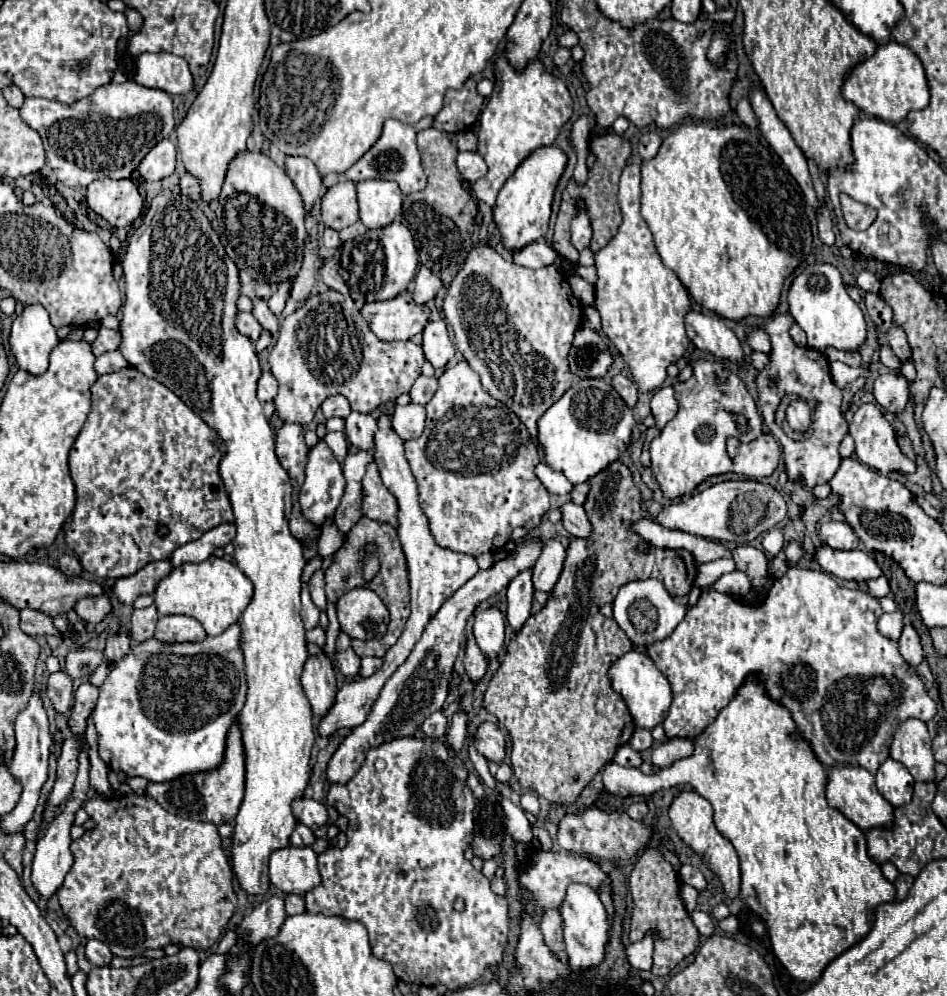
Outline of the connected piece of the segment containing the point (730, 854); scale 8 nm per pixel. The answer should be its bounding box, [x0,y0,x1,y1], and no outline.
[670,791,740,899]

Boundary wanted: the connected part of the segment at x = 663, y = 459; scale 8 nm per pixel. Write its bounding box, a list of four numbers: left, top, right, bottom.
[650,359,760,499]

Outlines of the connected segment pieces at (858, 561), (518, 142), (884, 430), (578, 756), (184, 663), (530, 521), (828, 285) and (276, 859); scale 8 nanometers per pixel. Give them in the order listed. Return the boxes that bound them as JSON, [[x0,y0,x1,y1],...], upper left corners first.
[[814,545,882,581],[472,51,574,207],[850,405,917,474],[484,461,696,805],[92,623,246,781],[404,361,550,557],[788,263,866,351],[270,847,320,893]]

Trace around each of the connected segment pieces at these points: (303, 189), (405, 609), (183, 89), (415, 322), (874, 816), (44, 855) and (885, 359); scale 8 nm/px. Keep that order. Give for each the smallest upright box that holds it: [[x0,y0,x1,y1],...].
[[286,157,322,217],[325,517,410,657],[134,53,194,95],[362,289,430,341],[826,767,892,831],[32,741,90,901],[880,345,900,371]]

